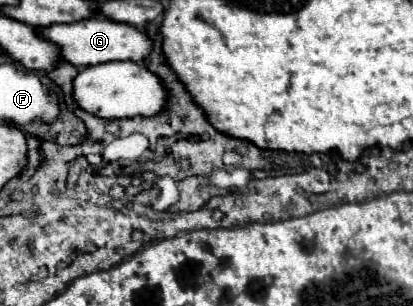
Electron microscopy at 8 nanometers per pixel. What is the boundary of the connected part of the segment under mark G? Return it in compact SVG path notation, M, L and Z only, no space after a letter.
M91 16L75 24L51 24L51 28L35 28L35 32L41 40L51 42L59 48L61 60L77 68L103 64L103 62L115 62L115 60L139 62L151 52L151 40L145 34L141 34L137 28L129 24L111 22L103 16Z

